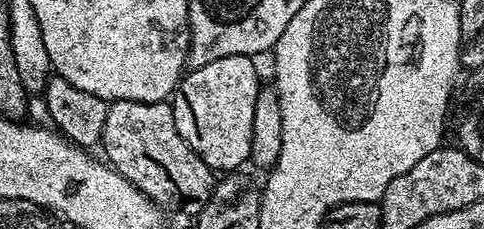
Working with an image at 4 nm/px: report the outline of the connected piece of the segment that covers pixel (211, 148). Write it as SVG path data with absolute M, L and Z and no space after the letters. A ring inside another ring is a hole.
M231 56L218 58L201 68L193 68L181 79L178 91L171 101L174 122L178 126L178 134L206 162L206 166L220 174L240 170L250 160L250 138L254 130L254 102L258 102L258 94L262 87L260 76L256 73L257 61L251 56Z

